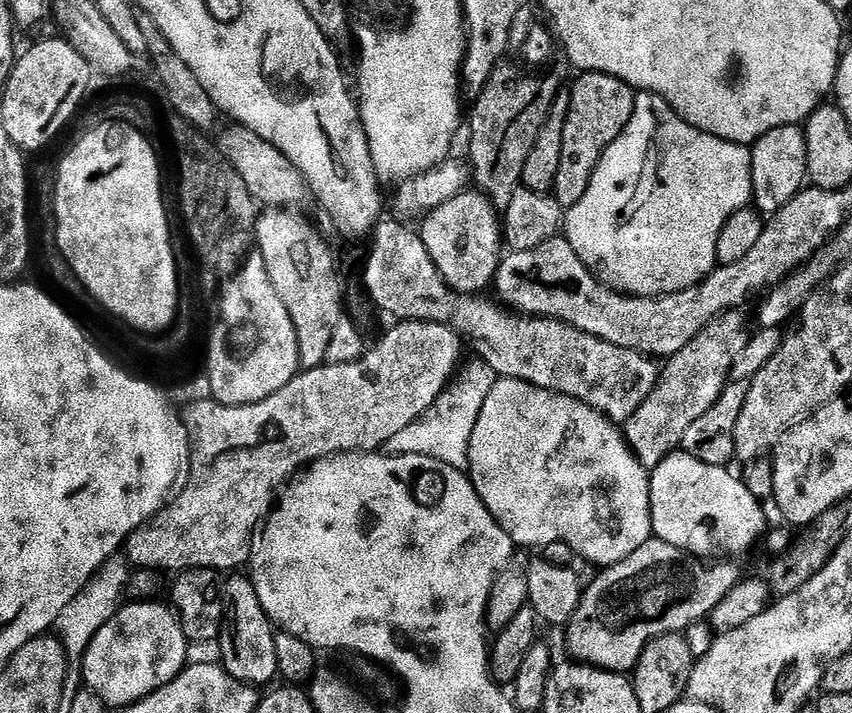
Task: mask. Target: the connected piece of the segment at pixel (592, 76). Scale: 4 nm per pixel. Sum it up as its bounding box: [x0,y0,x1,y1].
[551,72,636,210]

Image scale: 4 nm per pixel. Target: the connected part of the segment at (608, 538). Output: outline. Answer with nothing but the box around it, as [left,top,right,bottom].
[466,379,653,566]

